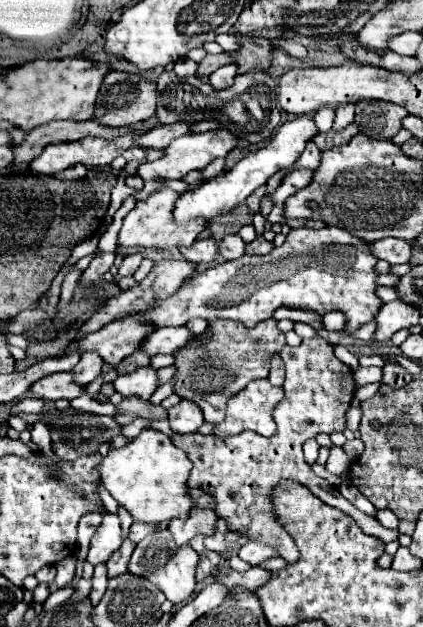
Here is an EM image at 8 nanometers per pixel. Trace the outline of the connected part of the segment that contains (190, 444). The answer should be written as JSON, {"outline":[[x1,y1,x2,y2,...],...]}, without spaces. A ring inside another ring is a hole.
{"outline":[[323,337,303,339,299,347,285,345,279,351,279,355,285,363,285,399,273,411,277,433,273,437,263,437,259,433,243,431,229,439,217,439,215,435,201,433,173,435,171,441,175,441,175,445,179,445,193,461,187,487,199,487,215,499,215,515,227,521,229,531,239,531,259,543,275,545,275,549,279,549,279,555,287,563,297,561,299,551,295,547,295,541,281,527,281,523,275,517,271,517,271,499,267,497,281,479,293,479,307,485,311,493,315,493,323,503,337,505,341,511,349,513,363,529,363,533,373,535,383,543,395,541,399,535,397,529,385,529,377,519,367,517,365,513,355,509,339,493,339,489,329,485,325,479,317,477,303,459,301,445,307,439,319,433,333,433,345,429,345,413,355,393,351,369,335,357,333,343,329,343]]}

